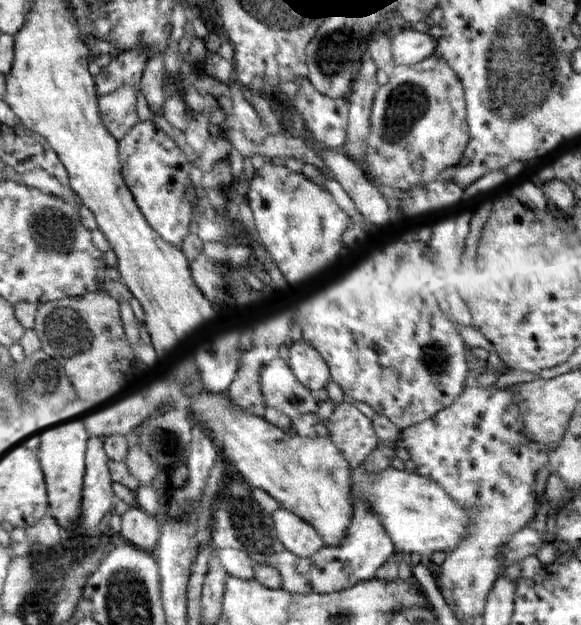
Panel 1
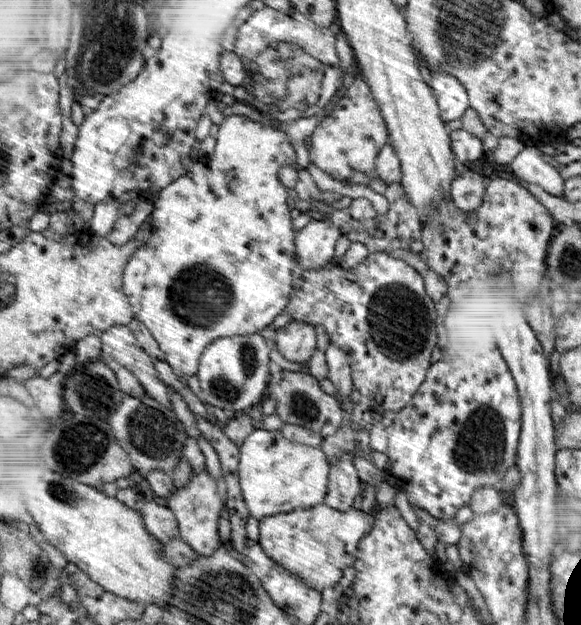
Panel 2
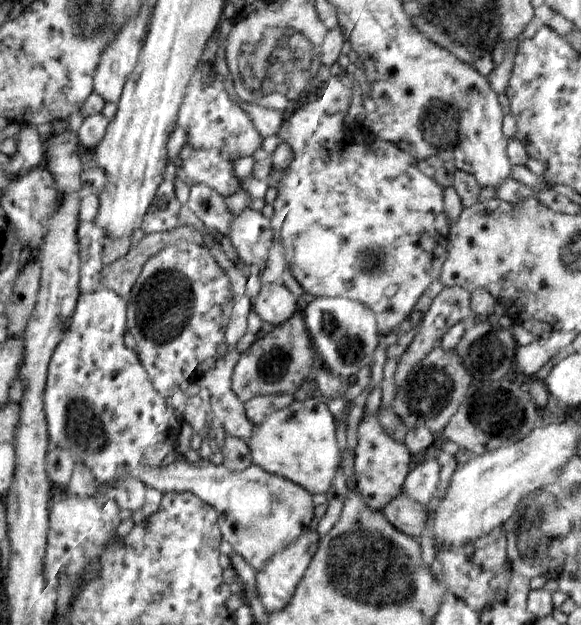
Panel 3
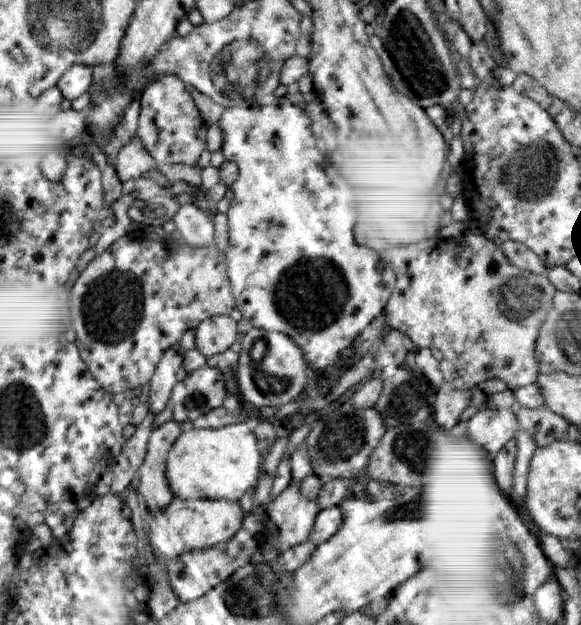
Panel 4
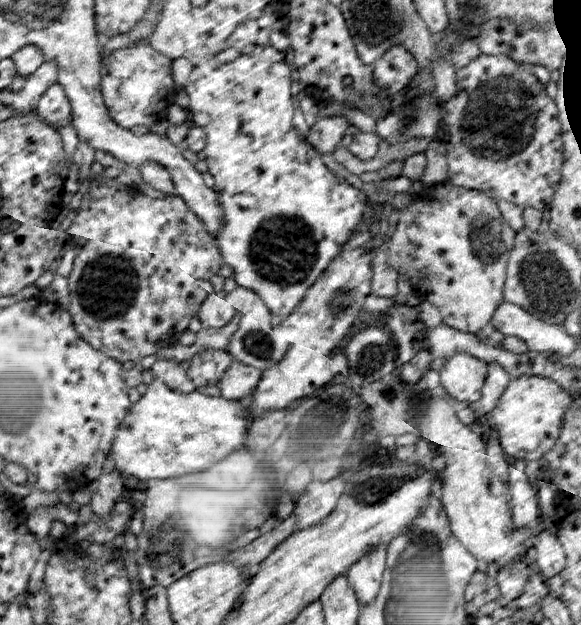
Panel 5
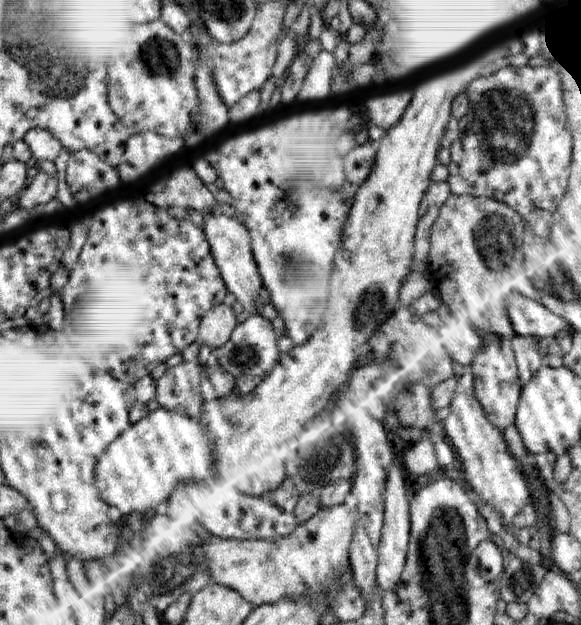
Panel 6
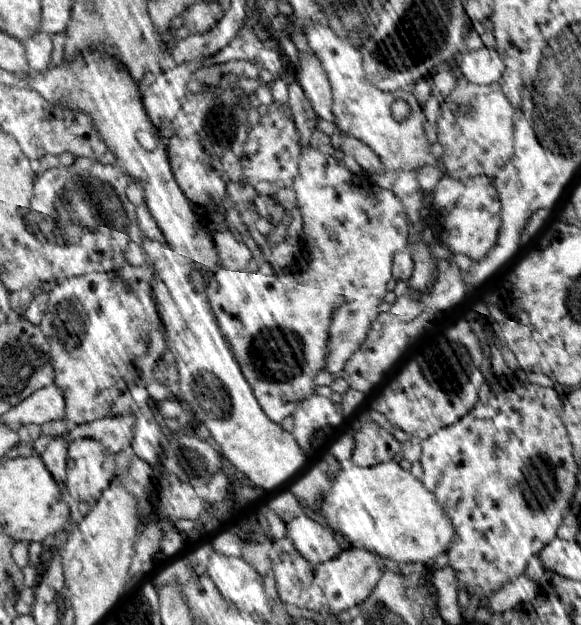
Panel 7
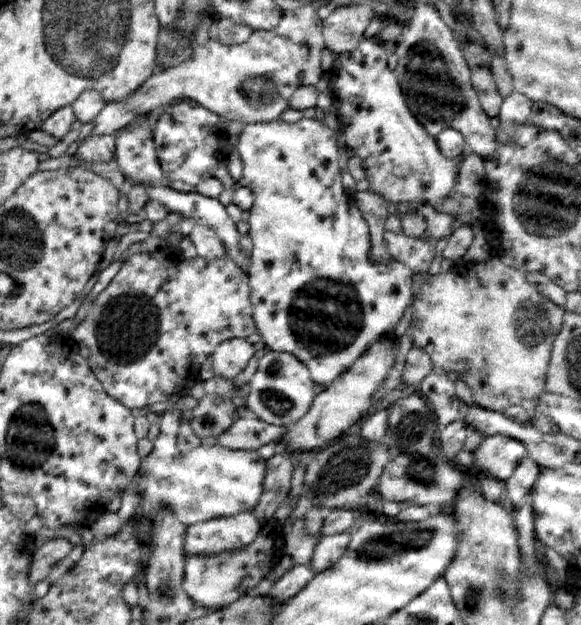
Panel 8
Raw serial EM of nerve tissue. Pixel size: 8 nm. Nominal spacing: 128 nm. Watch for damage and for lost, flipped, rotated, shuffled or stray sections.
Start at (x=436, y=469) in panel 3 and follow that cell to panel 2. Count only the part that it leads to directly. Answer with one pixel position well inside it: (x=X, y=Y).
(x=161, y=524)

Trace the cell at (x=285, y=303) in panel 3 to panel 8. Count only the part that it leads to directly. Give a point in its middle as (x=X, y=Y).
(x=230, y=357)

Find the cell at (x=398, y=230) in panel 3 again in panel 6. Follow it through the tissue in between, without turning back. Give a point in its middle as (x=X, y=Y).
(x=294, y=227)

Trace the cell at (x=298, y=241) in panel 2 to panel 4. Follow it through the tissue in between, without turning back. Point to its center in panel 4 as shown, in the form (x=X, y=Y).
(x=196, y=229)

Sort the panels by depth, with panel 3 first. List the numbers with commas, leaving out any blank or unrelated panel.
3, 2, 4, 8, 5, 7, 6, 1

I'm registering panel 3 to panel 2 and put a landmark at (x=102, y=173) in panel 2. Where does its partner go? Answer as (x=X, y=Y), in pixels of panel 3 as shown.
(x=465, y=139)

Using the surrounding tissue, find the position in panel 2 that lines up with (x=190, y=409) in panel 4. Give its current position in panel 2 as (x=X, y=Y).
(x=318, y=423)

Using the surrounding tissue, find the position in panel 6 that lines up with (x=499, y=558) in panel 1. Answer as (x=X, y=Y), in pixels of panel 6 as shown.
(x=50, y=520)

